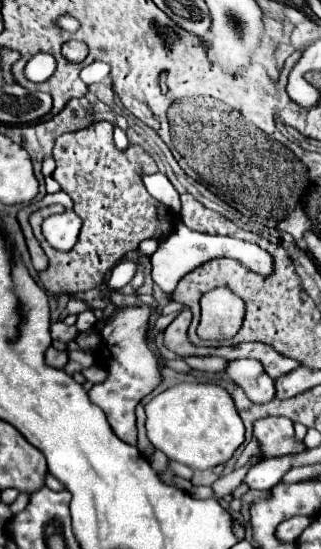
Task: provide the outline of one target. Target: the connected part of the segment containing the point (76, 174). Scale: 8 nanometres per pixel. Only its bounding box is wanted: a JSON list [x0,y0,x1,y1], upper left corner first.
[29,121,173,297]

